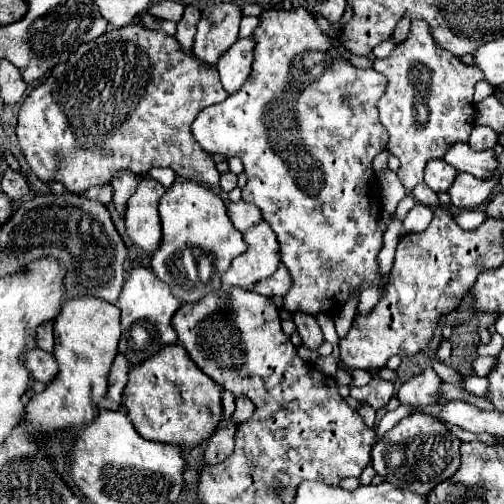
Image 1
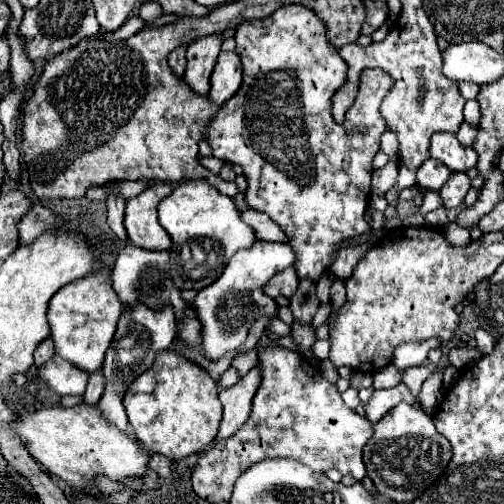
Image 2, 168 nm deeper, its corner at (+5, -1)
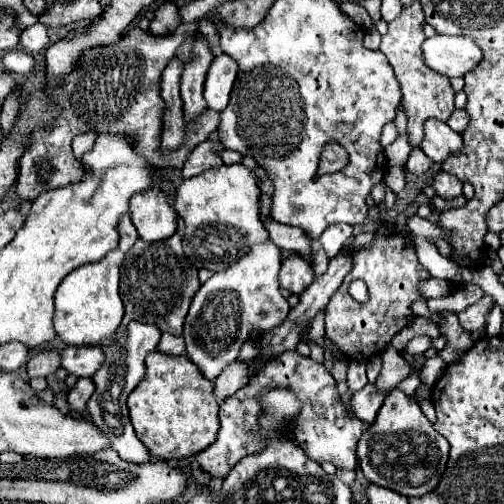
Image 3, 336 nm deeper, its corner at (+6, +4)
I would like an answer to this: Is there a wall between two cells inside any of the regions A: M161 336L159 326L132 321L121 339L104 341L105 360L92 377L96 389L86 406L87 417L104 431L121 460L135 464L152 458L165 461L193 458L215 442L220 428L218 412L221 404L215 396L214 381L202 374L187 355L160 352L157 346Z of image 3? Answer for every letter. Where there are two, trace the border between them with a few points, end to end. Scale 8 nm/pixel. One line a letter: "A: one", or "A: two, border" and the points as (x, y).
A: two, border (156, 349), (145, 357), (145, 373), (126, 399), (128, 416), (134, 433), (151, 458)

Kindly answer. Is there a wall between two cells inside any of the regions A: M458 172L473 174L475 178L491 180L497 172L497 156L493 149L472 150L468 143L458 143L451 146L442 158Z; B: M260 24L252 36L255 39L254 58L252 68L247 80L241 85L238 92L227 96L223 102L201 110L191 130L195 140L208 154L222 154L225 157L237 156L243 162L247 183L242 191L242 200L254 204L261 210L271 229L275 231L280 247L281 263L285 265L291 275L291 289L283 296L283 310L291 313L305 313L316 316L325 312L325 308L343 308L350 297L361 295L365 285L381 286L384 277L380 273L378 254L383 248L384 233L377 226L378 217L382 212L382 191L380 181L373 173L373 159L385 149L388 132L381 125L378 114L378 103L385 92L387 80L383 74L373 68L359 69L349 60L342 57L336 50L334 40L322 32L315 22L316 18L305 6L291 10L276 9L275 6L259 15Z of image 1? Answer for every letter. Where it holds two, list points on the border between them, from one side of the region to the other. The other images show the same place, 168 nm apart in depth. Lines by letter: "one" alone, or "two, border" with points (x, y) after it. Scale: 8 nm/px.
A: one
B: one

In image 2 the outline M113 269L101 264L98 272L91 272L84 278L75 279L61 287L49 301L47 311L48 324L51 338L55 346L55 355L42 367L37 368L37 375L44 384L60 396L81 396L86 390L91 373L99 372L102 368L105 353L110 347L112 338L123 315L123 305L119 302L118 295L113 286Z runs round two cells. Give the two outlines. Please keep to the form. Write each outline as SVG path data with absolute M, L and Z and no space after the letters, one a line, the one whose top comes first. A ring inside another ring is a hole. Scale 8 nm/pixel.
M101 264L98 272L61 287L49 301L47 311L55 354L88 373L99 372L105 353L123 315L123 305L113 286L113 269Z
M57 354L42 367L37 368L37 371L41 381L60 396L83 395L91 374Z

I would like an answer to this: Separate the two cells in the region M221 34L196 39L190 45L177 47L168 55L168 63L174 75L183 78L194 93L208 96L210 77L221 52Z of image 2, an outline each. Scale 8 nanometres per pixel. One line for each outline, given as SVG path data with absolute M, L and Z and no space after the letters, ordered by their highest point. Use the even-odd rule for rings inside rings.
M221 34L196 39L187 45L184 81L201 97L208 96L210 77L221 52Z
M180 46L168 55L170 69L174 72L174 75L179 76L179 78L183 78L186 70L186 51L187 46Z

